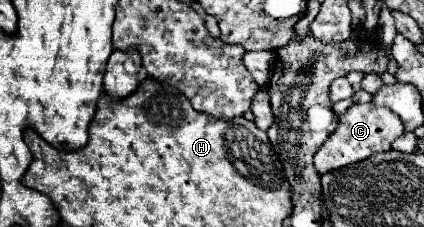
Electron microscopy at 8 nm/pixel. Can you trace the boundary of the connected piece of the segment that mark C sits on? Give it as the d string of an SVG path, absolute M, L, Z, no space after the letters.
M373 102L369 104L353 104L345 114L339 116L339 124L335 132L323 142L323 146L313 156L313 164L319 174L329 170L337 170L359 160L365 160L377 152L389 152L391 144L405 132L401 118L387 108L377 108Z

